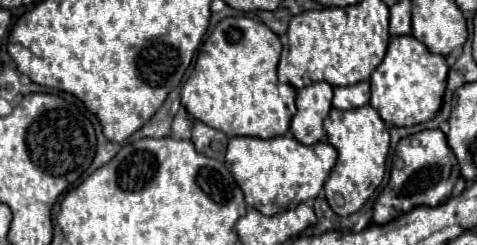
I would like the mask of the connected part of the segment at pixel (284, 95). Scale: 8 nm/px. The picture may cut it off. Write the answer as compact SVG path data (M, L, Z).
M249 17L219 21L199 49L195 69L181 91L181 105L191 117L225 131L229 137L251 135L271 139L285 135L295 115L297 91L287 83L279 83L279 55L281 41L265 23Z

